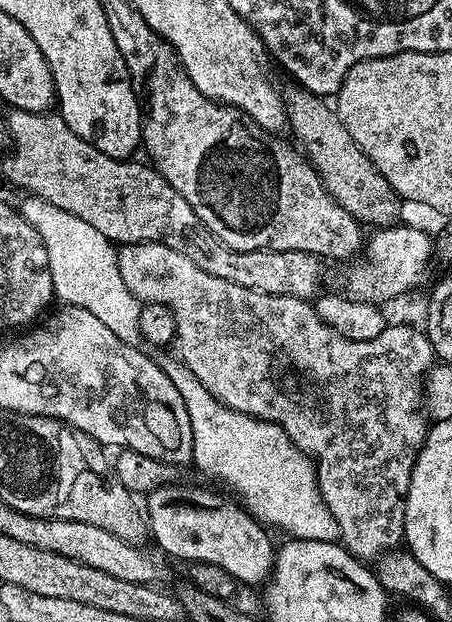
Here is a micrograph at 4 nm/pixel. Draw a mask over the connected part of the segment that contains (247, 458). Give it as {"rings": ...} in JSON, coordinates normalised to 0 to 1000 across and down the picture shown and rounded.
{"rings":[[[367,566],[343,568],[338,579],[361,595],[363,603],[381,611],[398,643],[407,643],[407,656],[416,656],[416,675],[425,682],[427,746],[431,743],[456,762],[485,762],[513,786],[529,788],[542,818],[551,820],[573,839],[635,852],[642,857],[635,860],[644,867],[748,871],[748,844],[704,788],[697,754],[666,723],[653,723],[650,715],[642,712],[642,703],[608,678],[586,678],[540,662],[522,662],[496,648],[478,645],[469,630],[460,630],[460,624],[442,617],[440,608],[425,600],[425,592],[403,584],[400,576],[383,568],[376,568],[378,571],[358,568]]]}

